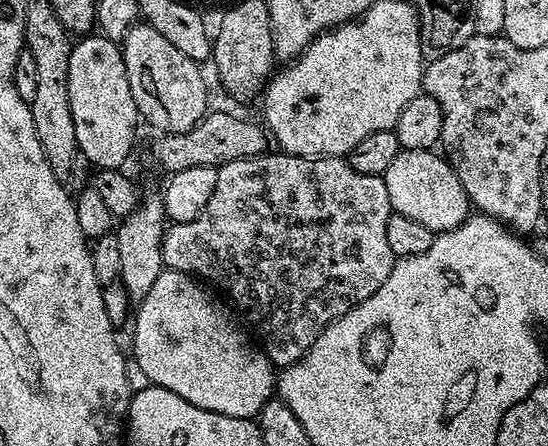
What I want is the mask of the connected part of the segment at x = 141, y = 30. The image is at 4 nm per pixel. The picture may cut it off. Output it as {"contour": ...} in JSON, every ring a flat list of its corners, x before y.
{"contour":[[137,22,129,28,121,47,129,74,129,90,133,90,133,102,144,121,148,120,164,134,187,131,206,116,209,112,207,80,197,61,185,58,177,46,171,45,146,22]]}

